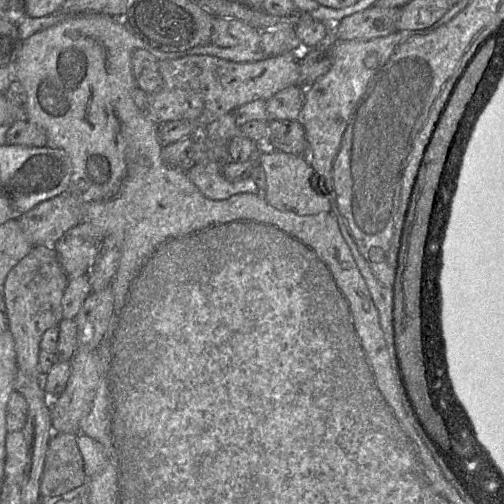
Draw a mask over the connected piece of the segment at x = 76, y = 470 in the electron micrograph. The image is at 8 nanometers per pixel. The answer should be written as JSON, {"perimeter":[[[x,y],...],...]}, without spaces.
{"perimeter":[[[54,433],[45,456],[40,481],[41,497],[65,494],[86,482],[77,434]]]}

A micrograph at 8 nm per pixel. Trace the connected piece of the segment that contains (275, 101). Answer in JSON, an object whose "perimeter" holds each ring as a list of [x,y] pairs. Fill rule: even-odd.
{"perimeter":[[[289,86],[266,100],[270,119],[299,120],[304,104],[303,86]]]}

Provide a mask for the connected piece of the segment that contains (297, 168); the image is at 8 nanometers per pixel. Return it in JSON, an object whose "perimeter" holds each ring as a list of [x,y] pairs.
{"perimeter":[[[267,149],[261,153],[258,165],[263,168],[266,178],[262,196],[275,209],[299,215],[315,215],[331,211],[329,193],[324,193],[325,189],[319,185],[321,181],[309,163],[309,154],[294,156]]]}

